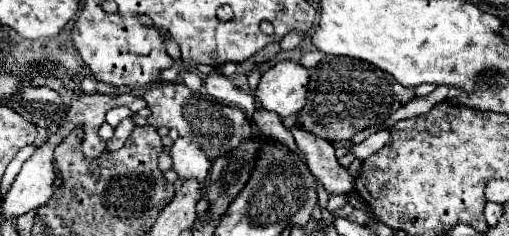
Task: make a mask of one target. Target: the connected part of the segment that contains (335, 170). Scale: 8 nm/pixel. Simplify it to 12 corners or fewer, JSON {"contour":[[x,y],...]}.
{"contour":[[293,127],[309,169],[329,195],[347,195],[355,179],[333,143]]}

